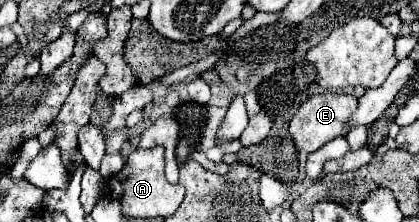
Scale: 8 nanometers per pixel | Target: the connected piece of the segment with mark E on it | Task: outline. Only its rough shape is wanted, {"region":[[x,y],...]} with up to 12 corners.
{"region":[[316,93],[290,121],[296,151],[308,155],[346,135],[358,99]]}

